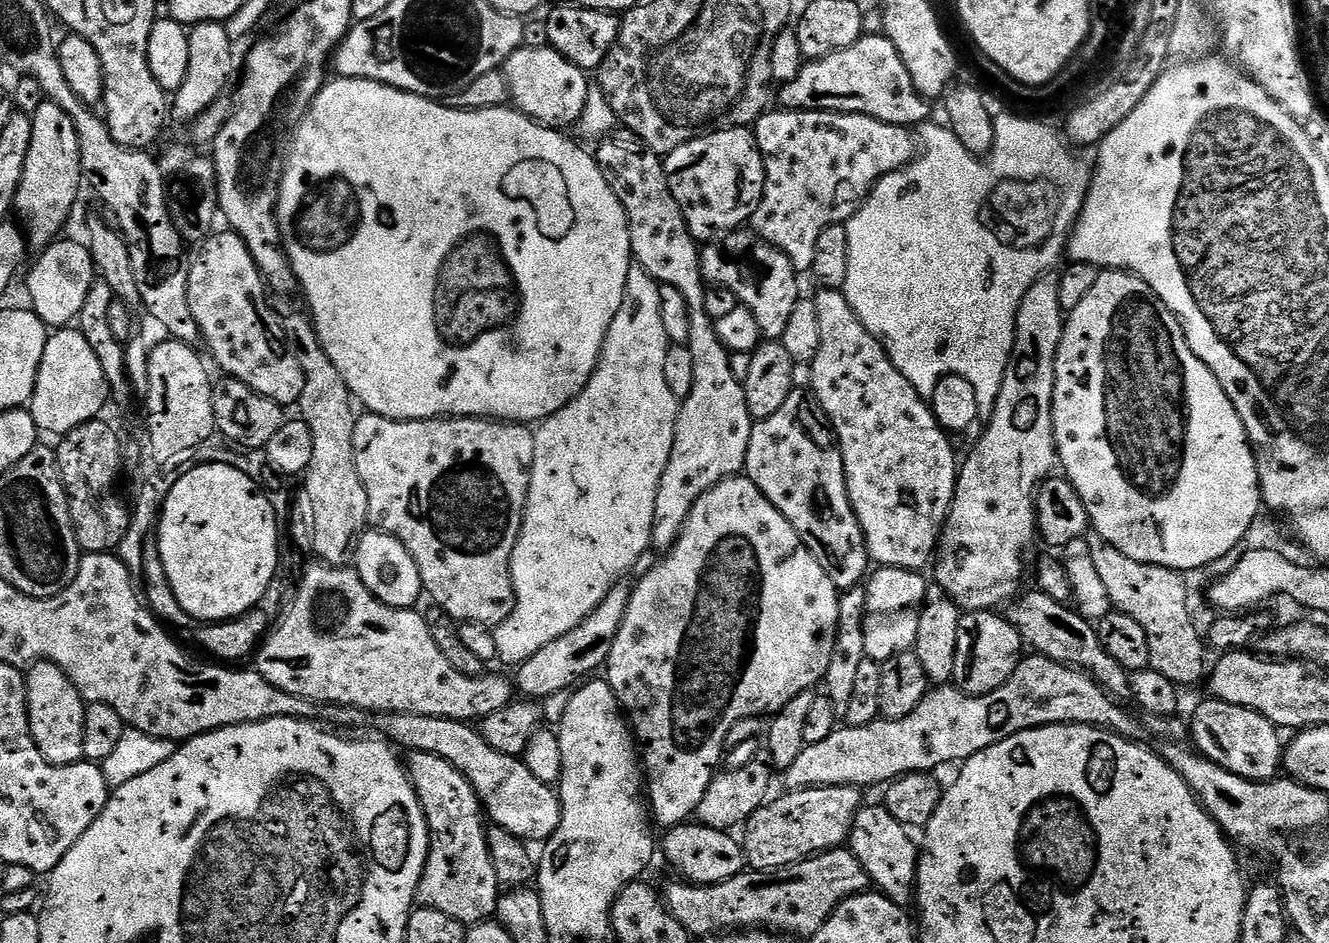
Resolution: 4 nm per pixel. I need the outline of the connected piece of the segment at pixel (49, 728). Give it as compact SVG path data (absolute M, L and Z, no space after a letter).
M39 661L27 669L28 721L34 742L42 750L42 758L52 764L78 764L84 760L84 727L86 701L57 664Z

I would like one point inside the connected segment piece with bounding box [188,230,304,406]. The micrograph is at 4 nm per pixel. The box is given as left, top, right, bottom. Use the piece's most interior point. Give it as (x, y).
(247, 341)

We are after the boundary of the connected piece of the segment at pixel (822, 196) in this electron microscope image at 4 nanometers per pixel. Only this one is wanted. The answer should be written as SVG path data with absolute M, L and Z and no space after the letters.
M769 110L756 121L756 145L764 159L764 197L750 221L751 231L768 244L773 244L804 274L814 262L814 249L822 230L835 224L847 225L854 213L868 200L876 184L891 172L912 163L918 155L912 128L887 124L873 116L857 112L802 112Z

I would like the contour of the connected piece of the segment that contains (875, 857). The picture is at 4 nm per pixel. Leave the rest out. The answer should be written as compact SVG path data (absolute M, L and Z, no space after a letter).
M883 806L876 808L861 807L854 818L850 847L862 862L871 883L889 900L901 906L913 903L916 887L916 871L920 866L921 849L912 841L913 833L887 812Z

